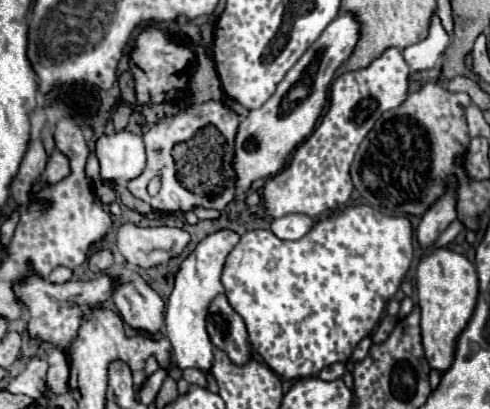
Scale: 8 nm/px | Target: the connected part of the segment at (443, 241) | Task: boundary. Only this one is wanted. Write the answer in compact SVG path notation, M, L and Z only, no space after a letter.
M454 219L450 225L448 225L448 229L440 235L440 239L436 241L436 247L446 247L460 231L464 229L464 225L462 225L462 221L458 221L458 219Z

